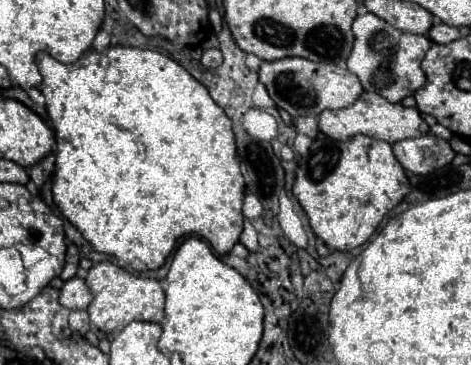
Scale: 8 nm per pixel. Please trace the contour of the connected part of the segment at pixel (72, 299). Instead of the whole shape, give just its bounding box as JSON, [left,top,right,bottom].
[59,276,93,310]

